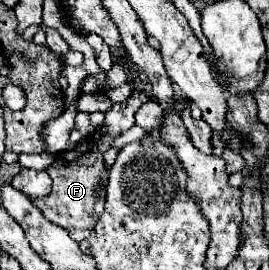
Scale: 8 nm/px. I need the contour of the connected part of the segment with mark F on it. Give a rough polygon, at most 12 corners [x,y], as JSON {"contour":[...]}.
{"contour":[[147,95],[105,111],[105,123],[47,169],[53,191],[33,203],[75,241],[103,213],[103,151],[135,125]]}

